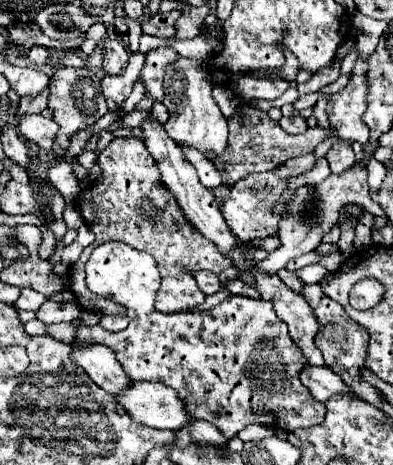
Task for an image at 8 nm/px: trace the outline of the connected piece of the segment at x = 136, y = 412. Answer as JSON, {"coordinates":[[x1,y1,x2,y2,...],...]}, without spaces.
{"coordinates":[[133,382,125,394,117,396,117,402,135,422,149,428,177,430,191,420,177,392,159,382]]}

